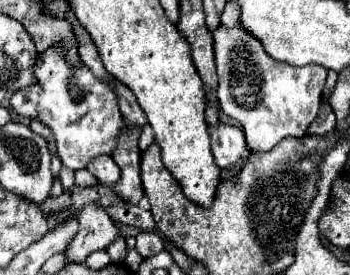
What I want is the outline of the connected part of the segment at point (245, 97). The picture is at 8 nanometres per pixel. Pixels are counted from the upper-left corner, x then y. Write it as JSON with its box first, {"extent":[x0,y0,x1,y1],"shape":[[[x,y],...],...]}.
{"extent":[213,24,327,152],"shape":[[[241,24],[235,28],[219,26],[213,34],[213,40],[219,74],[217,96],[221,110],[241,124],[249,150],[267,152],[287,136],[305,136],[321,106],[327,68],[315,64],[291,66],[273,60],[263,52],[259,40],[247,34]]]}

